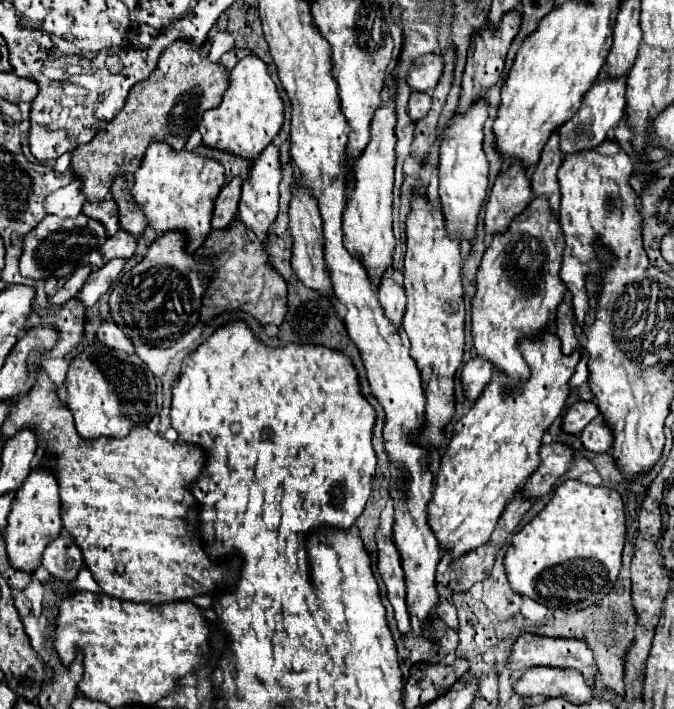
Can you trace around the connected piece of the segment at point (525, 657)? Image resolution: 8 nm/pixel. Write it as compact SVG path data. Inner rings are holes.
M521 633L511 649L511 655L507 659L509 669L529 669L535 665L547 665L547 667L565 667L565 669L575 669L585 675L587 683L595 683L595 677L599 673L593 649L585 639L573 639L573 637L543 637L543 635L531 635L531 633Z

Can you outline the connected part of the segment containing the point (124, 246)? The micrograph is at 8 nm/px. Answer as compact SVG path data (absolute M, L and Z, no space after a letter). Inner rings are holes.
M117 231L113 237L107 239L107 243L101 247L101 255L105 261L111 261L115 257L119 259L129 259L135 251L135 245L137 245L137 239L131 237L129 233L125 231Z

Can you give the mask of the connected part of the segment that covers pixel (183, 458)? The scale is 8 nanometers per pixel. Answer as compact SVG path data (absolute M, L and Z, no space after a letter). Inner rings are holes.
M39 371L39 379L35 381L35 387L31 387L31 391L23 397L17 397L13 399L11 407L9 407L9 417L5 419L3 423L3 441L11 439L17 431L23 431L23 427L31 427L37 435L37 441L39 443L45 443L45 455L47 457L55 457L55 477L57 477L57 483L60 487L60 498L62 504L61 518L63 528L75 539L75 545L79 545L81 549L81 555L83 555L83 561L87 565L87 569L91 571L93 579L99 583L99 587L103 589L103 593L111 595L111 597L119 597L119 599L127 599L127 601L139 601L139 603L169 603L169 601L183 601L183 599L191 599L195 595L205 595L205 593L215 593L219 589L221 583L227 583L227 581L233 581L237 575L239 575L239 559L231 559L229 563L213 563L205 551L203 551L203 545L197 537L197 513L199 513L199 507L193 499L193 495L189 493L187 485L191 485L203 465L205 465L205 453L201 447L195 447L195 445L185 445L185 443L169 443L165 437L149 431L147 427L135 427L127 437L123 439L109 439L109 437L101 437L101 439L81 439L79 433L75 431L75 425L73 425L73 419L71 419L71 411L67 409L67 405L57 397L55 393L55 383L49 379L45 371Z

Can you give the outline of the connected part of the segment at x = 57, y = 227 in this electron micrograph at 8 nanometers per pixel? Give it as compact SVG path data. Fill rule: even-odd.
M47 215L33 231L29 231L23 239L23 255L19 259L19 269L23 277L29 277L33 281L47 281L47 279L61 279L67 273L71 273L79 265L89 265L91 269L99 269L103 265L103 259L99 255L97 247L105 243L107 235L99 221L89 219L85 215L59 219L57 215Z

